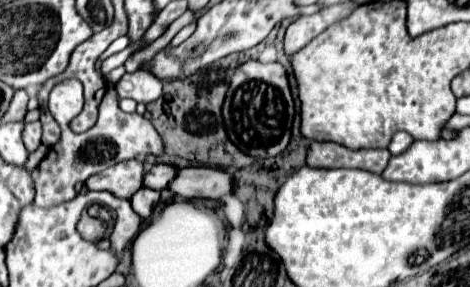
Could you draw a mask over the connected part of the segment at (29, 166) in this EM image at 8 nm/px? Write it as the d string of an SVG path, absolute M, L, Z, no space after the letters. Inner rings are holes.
M41 144L37 148L37 150L29 154L29 157L23 167L27 171L32 171L42 161L47 152L48 152L48 147Z

